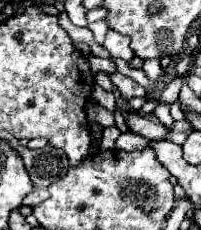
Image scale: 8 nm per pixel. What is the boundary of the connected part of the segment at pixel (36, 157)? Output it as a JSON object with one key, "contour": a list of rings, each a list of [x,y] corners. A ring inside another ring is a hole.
{"contour":[[[50,145],[36,151],[28,147],[18,147],[18,153],[34,183],[34,191],[24,199],[24,205],[34,207],[48,197],[48,185],[64,177],[64,173],[68,171],[68,159],[62,149],[54,149]]]}

